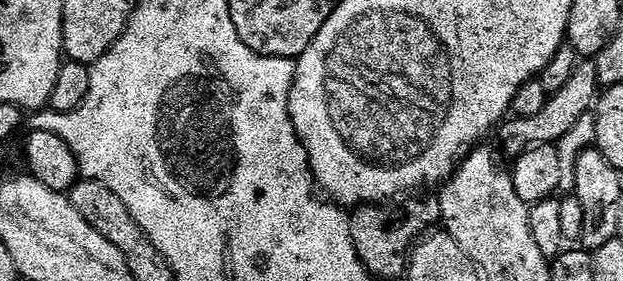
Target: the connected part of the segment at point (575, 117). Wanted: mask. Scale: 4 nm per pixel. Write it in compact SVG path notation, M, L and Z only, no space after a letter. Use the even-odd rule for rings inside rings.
M577 61L576 67L570 75L570 80L567 80L562 88L558 88L558 92L549 94L546 102L542 104L542 108L534 116L526 116L525 118L512 116L499 127L498 135L500 134L501 146L499 149L502 154L502 149L504 149L504 154L508 160L514 160L518 156L522 156L522 152L526 152L531 146L541 146L547 142L556 144L560 138L570 132L582 116L593 109L600 89L595 61Z

